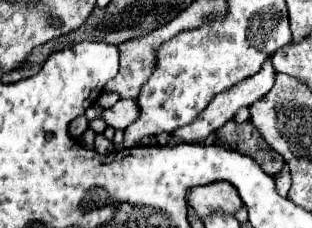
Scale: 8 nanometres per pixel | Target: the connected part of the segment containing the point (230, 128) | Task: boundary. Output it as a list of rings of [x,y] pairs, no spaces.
[[[230,120],[214,134],[214,138],[232,146],[232,150],[256,160],[260,168],[272,178],[282,172],[284,158],[280,158],[280,154],[276,154],[264,142],[264,138],[260,138],[260,134],[256,134],[256,128],[250,126],[250,122],[236,124],[234,120]]]

